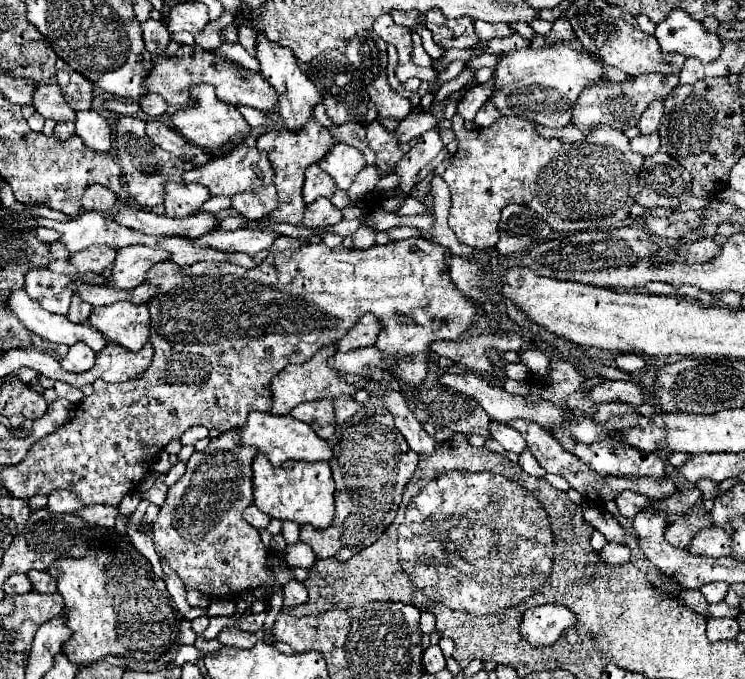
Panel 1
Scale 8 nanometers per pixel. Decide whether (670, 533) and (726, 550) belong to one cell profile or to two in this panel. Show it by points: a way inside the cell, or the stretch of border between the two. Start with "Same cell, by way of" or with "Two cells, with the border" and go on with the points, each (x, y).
Two cells, with the border (686, 549), (691, 544), (691, 540), (696, 536), (696, 533), (713, 522)

